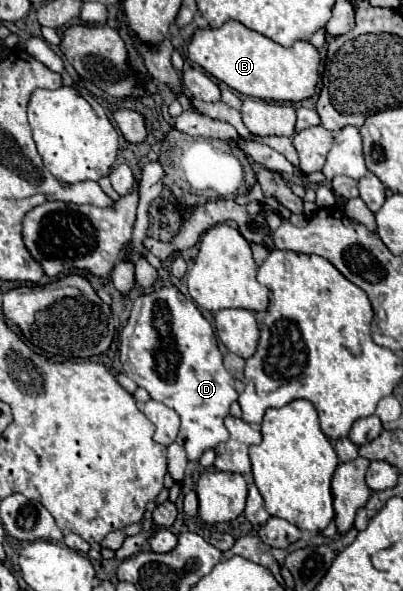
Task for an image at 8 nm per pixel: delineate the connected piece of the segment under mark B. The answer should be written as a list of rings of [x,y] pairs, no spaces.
[[[227,21],[217,29],[197,29],[189,43],[187,55],[193,63],[201,65],[207,73],[227,83],[231,89],[247,97],[267,101],[307,99],[315,93],[319,79],[319,51],[311,43],[297,41],[293,47],[283,47],[239,21]]]

